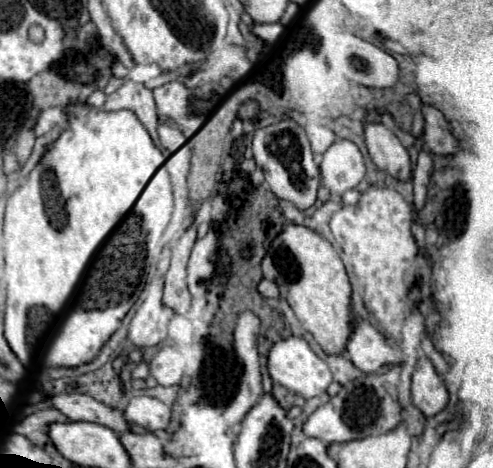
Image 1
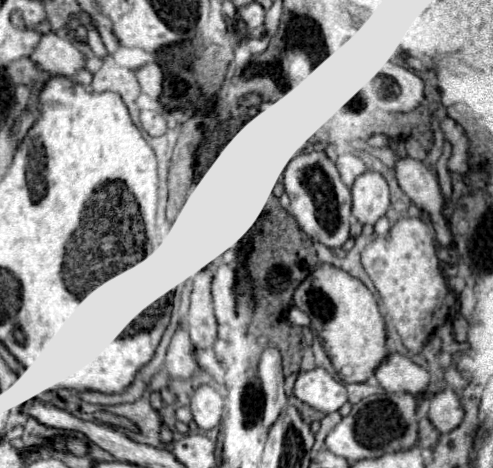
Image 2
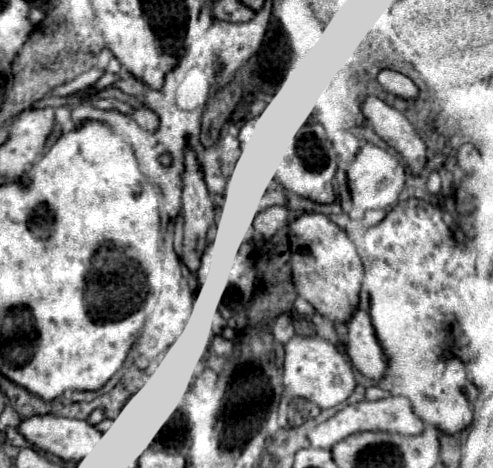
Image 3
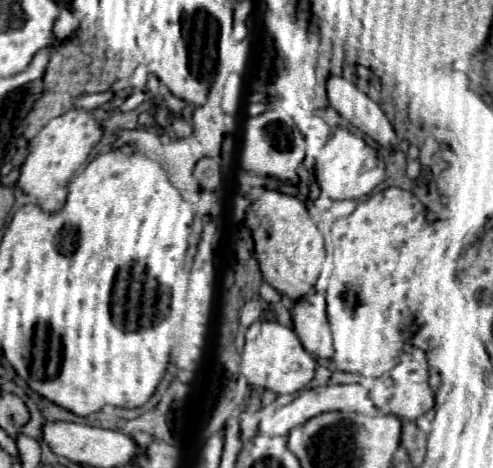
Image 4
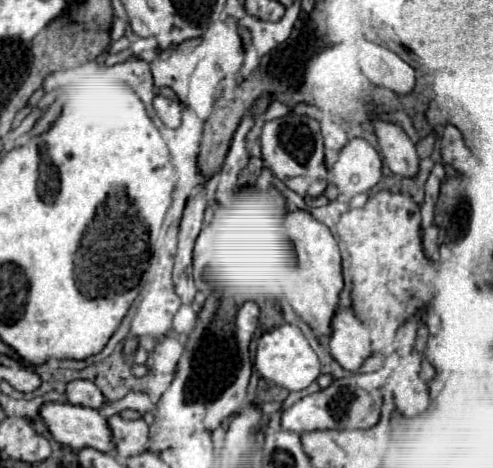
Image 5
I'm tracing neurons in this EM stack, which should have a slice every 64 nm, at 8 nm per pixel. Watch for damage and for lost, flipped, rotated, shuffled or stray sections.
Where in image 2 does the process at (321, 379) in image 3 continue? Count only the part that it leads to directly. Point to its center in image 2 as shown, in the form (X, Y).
(314, 386)

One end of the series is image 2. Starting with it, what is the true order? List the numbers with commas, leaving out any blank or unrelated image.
2, 1, 5, 3, 4

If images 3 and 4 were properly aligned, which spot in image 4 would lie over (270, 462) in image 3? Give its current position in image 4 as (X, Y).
(221, 449)

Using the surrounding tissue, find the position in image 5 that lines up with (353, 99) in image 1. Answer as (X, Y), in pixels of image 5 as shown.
(372, 104)

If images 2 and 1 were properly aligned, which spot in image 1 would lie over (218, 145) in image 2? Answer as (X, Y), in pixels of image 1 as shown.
(231, 163)

